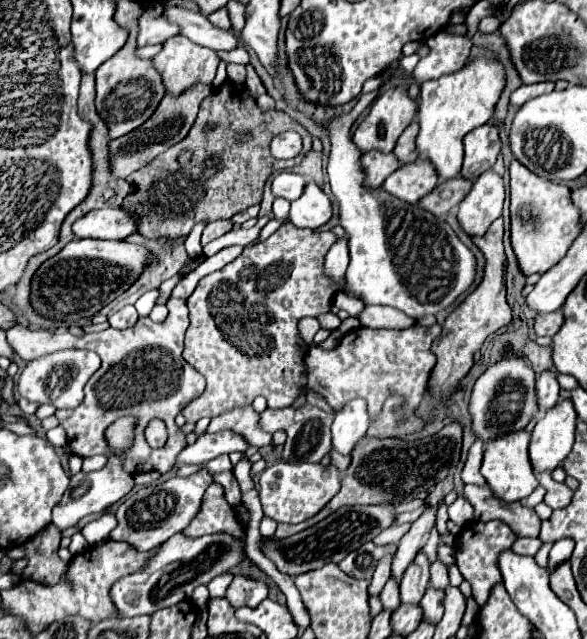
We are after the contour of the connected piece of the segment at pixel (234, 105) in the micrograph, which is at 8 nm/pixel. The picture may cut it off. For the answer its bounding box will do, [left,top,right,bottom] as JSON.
[123,80,313,240]

